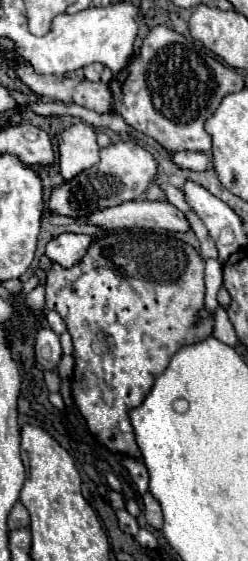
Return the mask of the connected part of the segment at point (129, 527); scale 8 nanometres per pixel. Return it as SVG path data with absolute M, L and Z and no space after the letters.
M117 510L117 522L119 522L119 528L131 536L135 536L139 532L139 524L137 520L127 512L127 510Z

